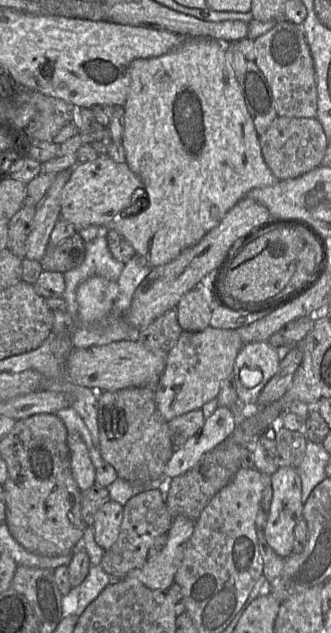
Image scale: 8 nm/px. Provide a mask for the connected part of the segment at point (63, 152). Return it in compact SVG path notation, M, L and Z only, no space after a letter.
M93 132L77 133L59 145L56 155L41 165L40 173L59 173L73 168L77 162L77 152L81 145L91 144Z

